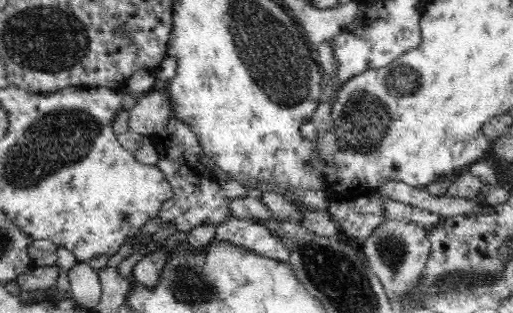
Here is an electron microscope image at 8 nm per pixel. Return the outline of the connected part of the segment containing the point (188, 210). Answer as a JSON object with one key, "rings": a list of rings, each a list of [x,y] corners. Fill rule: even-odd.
{"rings":[[[171,115],[166,125],[166,136],[158,136],[155,141],[159,155],[157,167],[163,172],[175,192],[174,196],[163,202],[157,214],[163,222],[160,229],[168,222],[176,224],[176,232],[190,232],[192,228],[204,222],[210,222],[217,229],[224,220],[232,218],[232,209],[228,202],[240,196],[248,196],[248,191],[239,182],[232,178],[221,178],[214,170],[200,163],[203,150],[198,135],[190,128],[189,123],[177,120]]]}

